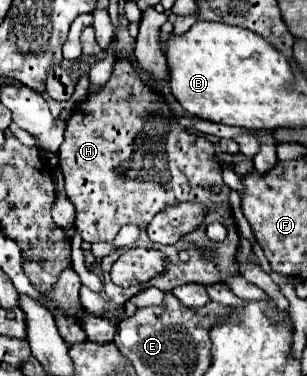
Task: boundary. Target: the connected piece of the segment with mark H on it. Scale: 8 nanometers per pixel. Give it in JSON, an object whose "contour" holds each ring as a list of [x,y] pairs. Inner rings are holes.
{"contour":[[[117,61],[105,89],[101,89],[99,93],[89,93],[89,97],[85,101],[75,105],[73,115],[69,117],[67,127],[65,127],[65,141],[59,149],[59,169],[65,175],[65,191],[67,191],[67,197],[71,199],[71,203],[75,205],[75,211],[77,211],[75,225],[77,225],[79,235],[81,235],[83,241],[87,241],[87,243],[97,243],[97,241],[113,243],[113,239],[117,237],[121,225],[135,223],[141,229],[141,237],[131,247],[161,249],[169,257],[167,273],[163,273],[161,277],[149,281],[147,285],[135,285],[135,287],[129,287],[129,289],[121,289],[121,287],[113,285],[113,281],[109,281],[109,271],[107,269],[111,269],[113,261],[117,261],[117,257],[123,251],[127,251],[129,247],[115,249],[111,255],[107,255],[103,259],[103,283],[105,283],[105,295],[113,305],[123,307],[133,295],[137,295],[139,291],[143,291],[147,287],[157,287],[161,291],[173,291],[177,285],[183,285],[183,283],[215,285],[215,283],[223,283],[229,275],[239,275],[239,265],[237,265],[237,259],[235,259],[235,253],[239,249],[239,229],[235,225],[231,205],[229,205],[231,189],[221,179],[221,165],[215,159],[215,147],[211,143],[207,143],[203,137],[191,135],[183,127],[179,127],[179,123],[171,115],[169,105],[165,103],[163,95],[159,95],[153,89],[143,85],[143,81],[139,79],[133,63]],[[211,183],[217,183],[221,187],[219,195],[213,195],[209,191]],[[179,201],[201,201],[207,207],[205,223],[197,229],[197,245],[203,245],[211,253],[219,253],[217,261],[207,261],[207,257],[201,251],[197,251],[197,247],[193,247],[193,243],[177,243],[177,245],[165,247],[165,245],[153,245],[153,241],[147,237],[145,229],[147,229],[149,221],[163,207],[177,205]],[[209,223],[221,223],[227,229],[227,237],[219,245],[213,245],[213,241],[205,235],[205,227]],[[181,251],[187,251],[191,255],[191,257],[185,259],[185,263],[179,259]]]}

